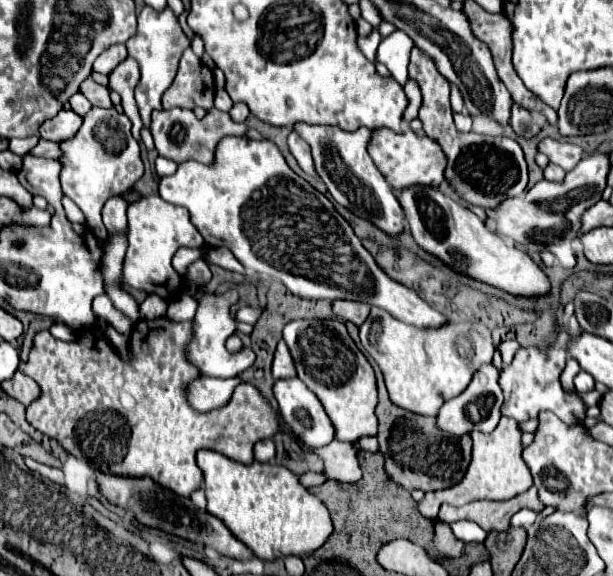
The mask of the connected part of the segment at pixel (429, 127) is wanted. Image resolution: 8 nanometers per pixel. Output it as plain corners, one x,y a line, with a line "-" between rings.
414,47
410,53
408,79
416,81
422,91
422,107
420,107
418,119
422,121
426,135
442,145
448,157
448,167
446,167
448,183
466,203
490,209
508,197
518,197
520,193
524,193
528,185
528,165
524,161
522,147
520,145
516,147
518,157
510,157
510,153
494,153
494,137
476,135
476,133
460,133
452,121
450,85
438,73
434,59
430,59
430,55
422,53
418,47

